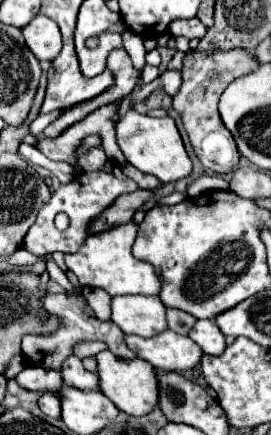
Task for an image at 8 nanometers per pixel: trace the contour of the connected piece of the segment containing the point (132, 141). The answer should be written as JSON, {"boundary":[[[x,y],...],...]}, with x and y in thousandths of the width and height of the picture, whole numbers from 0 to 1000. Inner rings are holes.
{"boundary":[[[476,253],[424,290],[432,299],[432,331],[446,349],[461,354],[461,368],[491,377],[506,391],[535,400],[579,405],[601,423],[646,418],[661,409],[683,409],[705,400],[705,363],[675,336],[668,308],[646,290],[646,276],[631,267],[609,271],[557,271],[535,262],[513,262],[498,253]]]}

